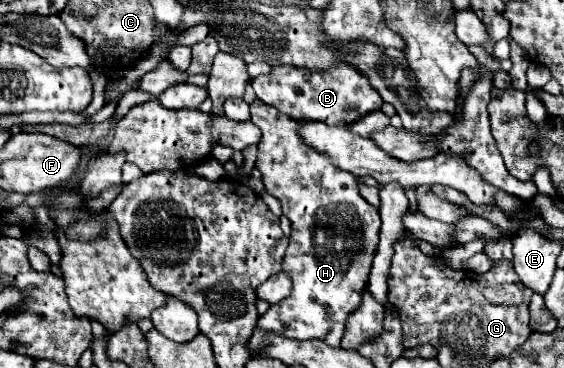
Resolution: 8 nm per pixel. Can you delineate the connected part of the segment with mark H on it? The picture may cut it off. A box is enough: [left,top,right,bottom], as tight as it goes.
[250,99,380,347]

